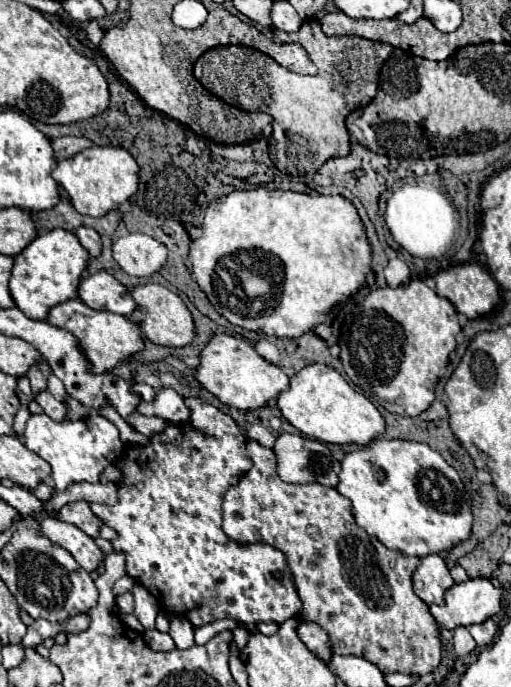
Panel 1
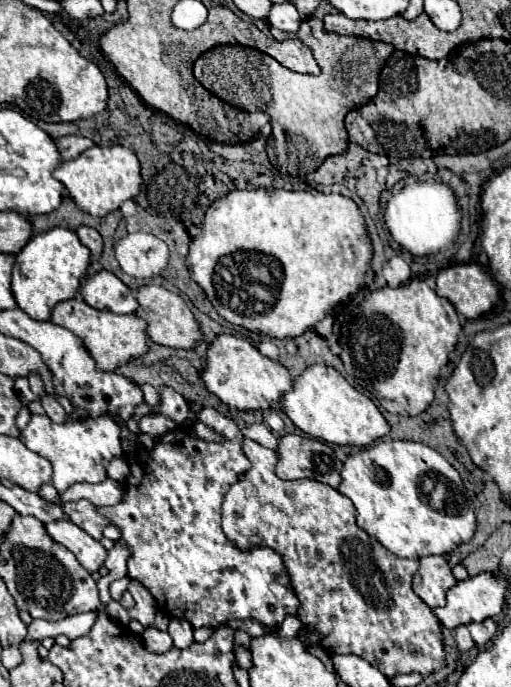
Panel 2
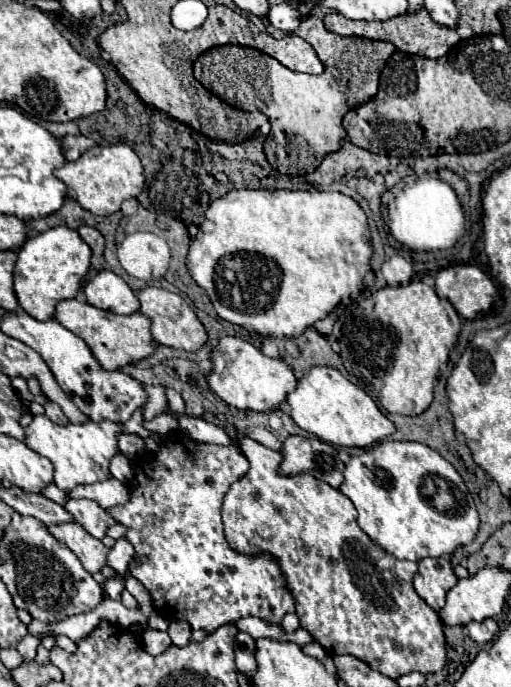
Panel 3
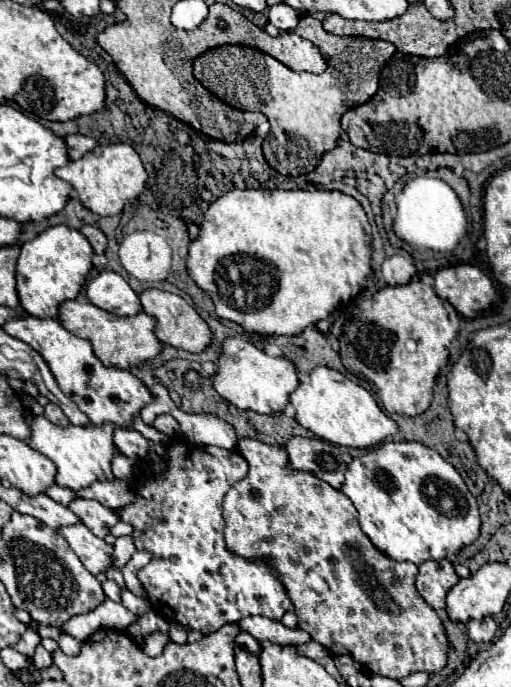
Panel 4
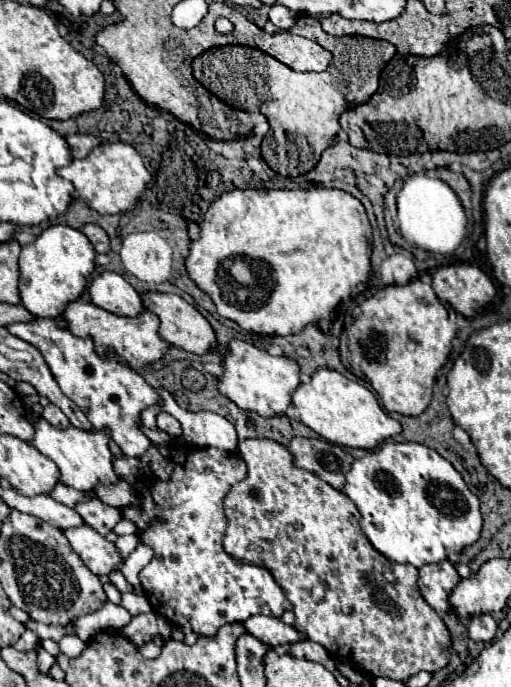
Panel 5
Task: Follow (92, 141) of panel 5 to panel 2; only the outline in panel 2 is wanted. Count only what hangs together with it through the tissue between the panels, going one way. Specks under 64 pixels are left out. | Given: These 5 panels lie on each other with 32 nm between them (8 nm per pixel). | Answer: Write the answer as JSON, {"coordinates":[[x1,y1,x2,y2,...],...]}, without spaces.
{"coordinates":[[62,136,62,138,56,140,56,144,58,144,58,150,60,150,60,154,62,154,64,160,74,160,84,150,88,150,88,148,94,146,94,142,88,140,88,138,84,138,84,136]]}

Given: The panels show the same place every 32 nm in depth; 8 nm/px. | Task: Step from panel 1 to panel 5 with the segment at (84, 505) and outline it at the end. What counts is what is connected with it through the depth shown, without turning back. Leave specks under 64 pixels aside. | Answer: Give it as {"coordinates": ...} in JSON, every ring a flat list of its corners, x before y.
{"coordinates":[[96,498,88,500,88,502,80,502,74,508,84,518,84,522,88,526,92,526,94,530,98,530,102,536,106,536,122,520,120,508,110,508,108,504,102,504]]}

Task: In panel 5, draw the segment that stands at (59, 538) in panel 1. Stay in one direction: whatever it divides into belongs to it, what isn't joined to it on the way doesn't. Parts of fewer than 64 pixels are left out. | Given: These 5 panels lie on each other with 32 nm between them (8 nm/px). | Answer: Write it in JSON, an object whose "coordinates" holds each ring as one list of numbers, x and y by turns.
{"coordinates":[[90,526,70,528,64,530,66,538,70,540,74,552,84,560,84,564,100,576,108,576,110,572,118,570,122,564,122,556,118,556,118,550,112,542,108,542,104,536,94,532]]}

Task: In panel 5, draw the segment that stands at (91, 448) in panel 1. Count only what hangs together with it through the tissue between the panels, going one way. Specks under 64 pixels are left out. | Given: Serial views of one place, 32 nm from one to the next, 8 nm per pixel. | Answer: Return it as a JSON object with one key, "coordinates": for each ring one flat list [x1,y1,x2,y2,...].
{"coordinates":[[40,420,34,424,36,436,32,440,32,446,38,448,46,458,50,458,60,468,60,482,74,486,78,490,90,490,98,484,116,484,120,476,114,472,112,466,112,454,108,450,108,432,106,430,94,430,86,432,80,428,56,428,46,420]]}

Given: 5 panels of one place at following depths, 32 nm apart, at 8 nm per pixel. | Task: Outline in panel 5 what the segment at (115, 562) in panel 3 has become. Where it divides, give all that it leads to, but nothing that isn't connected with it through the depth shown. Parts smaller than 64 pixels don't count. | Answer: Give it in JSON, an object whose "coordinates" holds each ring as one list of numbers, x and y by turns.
{"coordinates":[[130,534,118,536,118,540,116,540,116,548,118,548,118,552,120,552,122,558,126,558,136,548,136,544,138,544,138,538,130,536]]}

